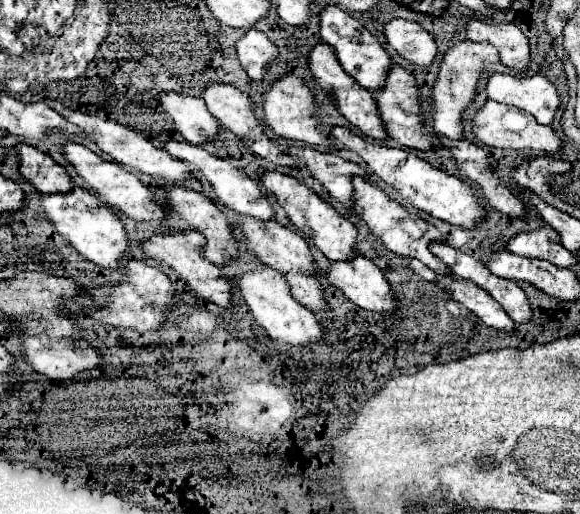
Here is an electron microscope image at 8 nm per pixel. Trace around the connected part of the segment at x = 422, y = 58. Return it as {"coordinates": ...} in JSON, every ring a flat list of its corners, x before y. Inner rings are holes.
{"coordinates":[[391,18,383,26,383,34,403,58,411,60,413,64,429,66,437,54,435,40,417,24,403,18]]}

